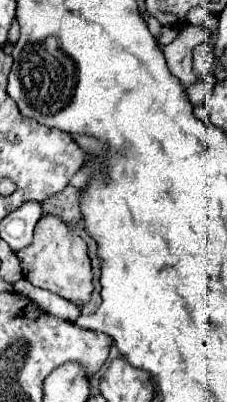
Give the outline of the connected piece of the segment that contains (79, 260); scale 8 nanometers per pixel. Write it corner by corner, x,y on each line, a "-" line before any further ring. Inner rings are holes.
43,216
35,226
33,244
29,248
23,248
23,252
17,252
17,256
21,260
25,278
33,286
55,292
61,298
67,298
81,306
85,306
91,300
93,284
91,284
91,264
87,256
87,244
57,216

